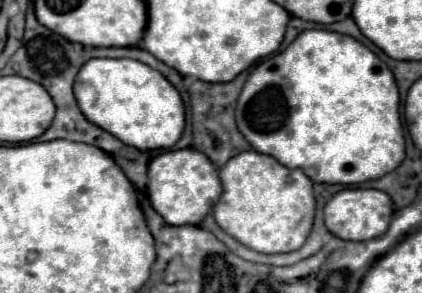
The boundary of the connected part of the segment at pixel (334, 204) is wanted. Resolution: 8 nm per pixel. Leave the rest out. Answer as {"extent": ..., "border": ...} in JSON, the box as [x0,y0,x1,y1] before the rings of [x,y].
{"extent":[323,188,393,240],"border":[[[347,188],[347,190],[337,192],[325,204],[323,214],[325,214],[325,226],[337,238],[341,238],[341,240],[371,240],[371,238],[381,236],[387,230],[387,226],[391,222],[391,214],[393,214],[393,202],[381,190]]]}

